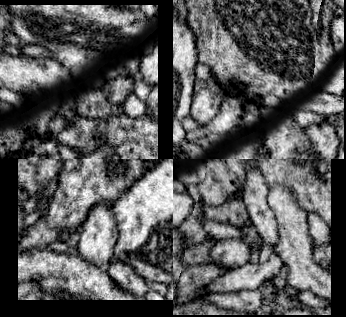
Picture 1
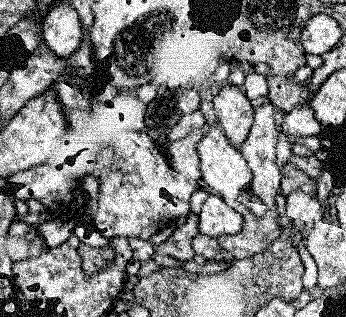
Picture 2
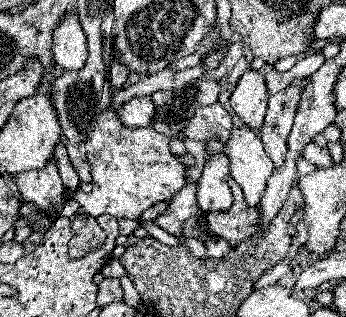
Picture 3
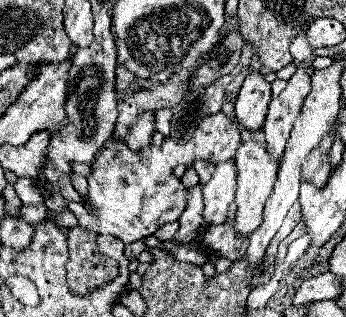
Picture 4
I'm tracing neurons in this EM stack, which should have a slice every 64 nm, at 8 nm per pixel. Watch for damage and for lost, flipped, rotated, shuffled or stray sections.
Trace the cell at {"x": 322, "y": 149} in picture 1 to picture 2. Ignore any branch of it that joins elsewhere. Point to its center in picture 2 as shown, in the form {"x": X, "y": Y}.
{"x": 311, "y": 166}

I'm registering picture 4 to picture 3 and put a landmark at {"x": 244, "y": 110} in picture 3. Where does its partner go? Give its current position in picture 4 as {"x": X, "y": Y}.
{"x": 243, "y": 119}

